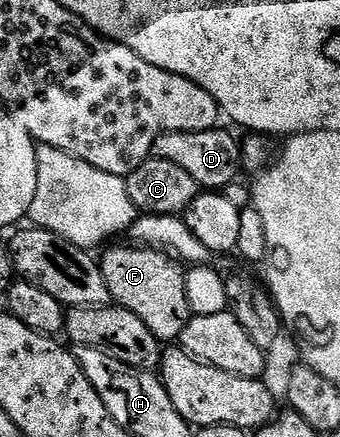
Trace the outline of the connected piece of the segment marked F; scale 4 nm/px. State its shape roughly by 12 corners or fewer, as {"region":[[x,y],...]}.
{"region":[[112,245],[98,259],[109,296],[174,343],[193,317],[185,266]]}

